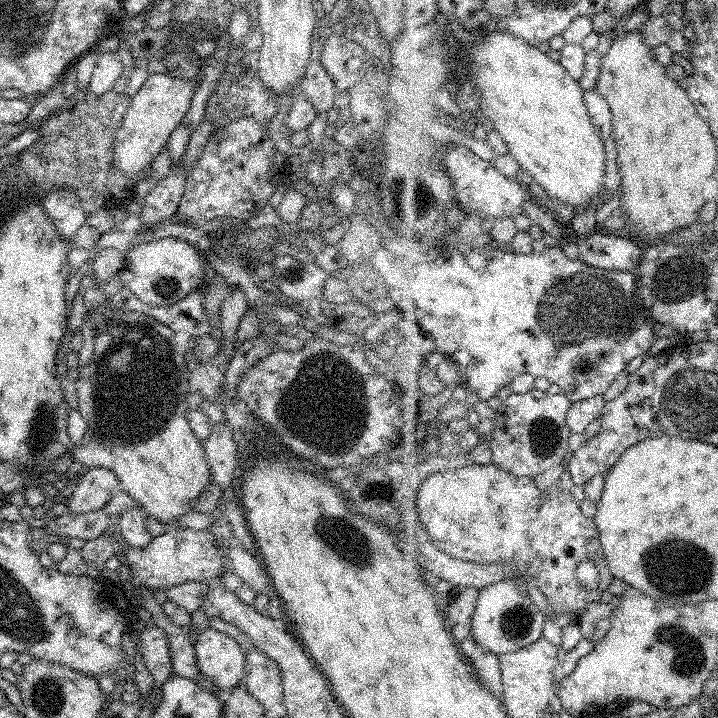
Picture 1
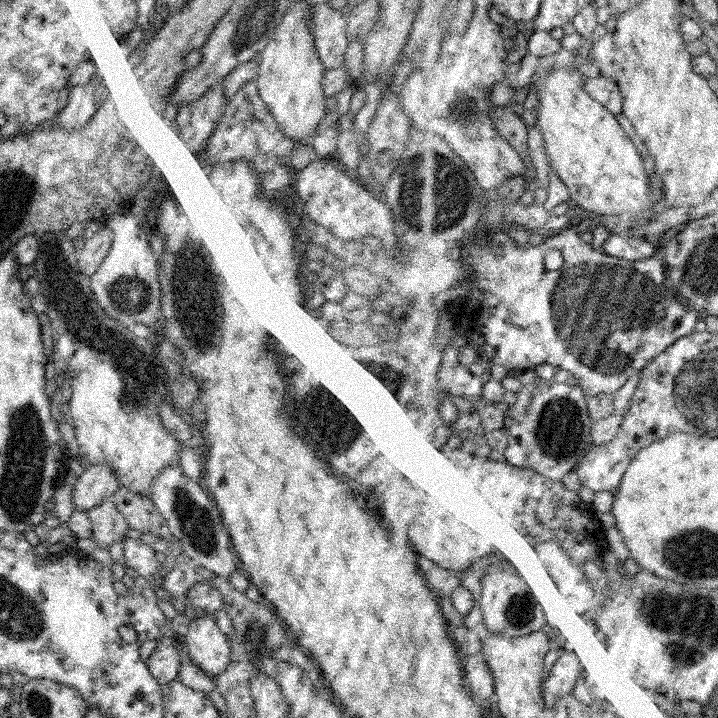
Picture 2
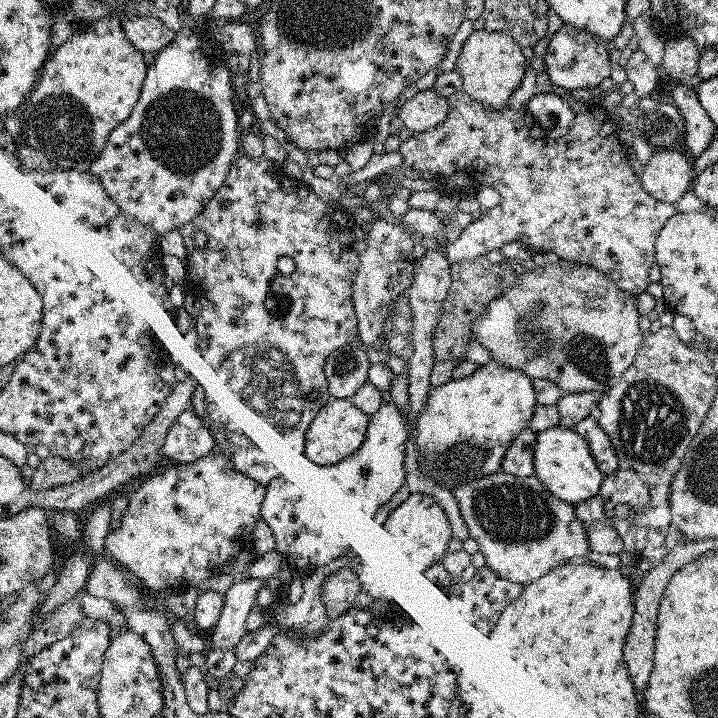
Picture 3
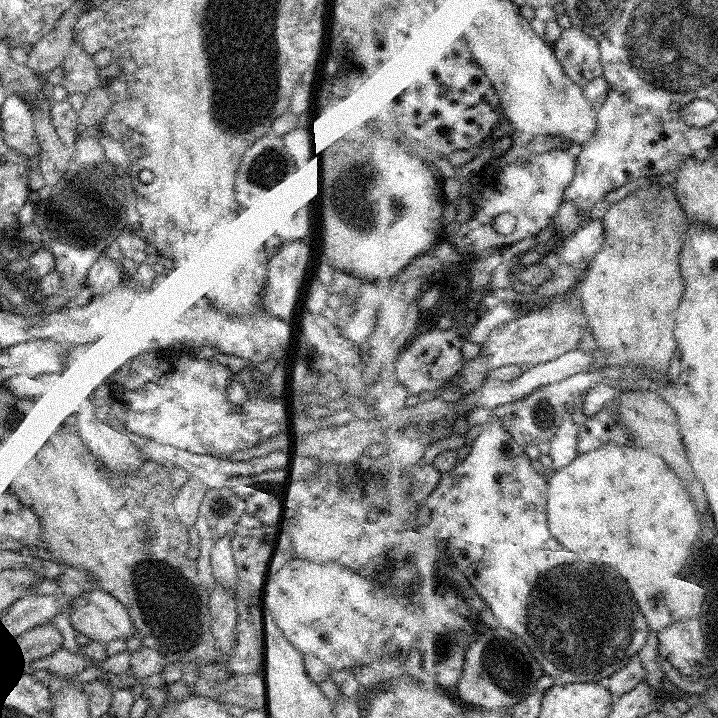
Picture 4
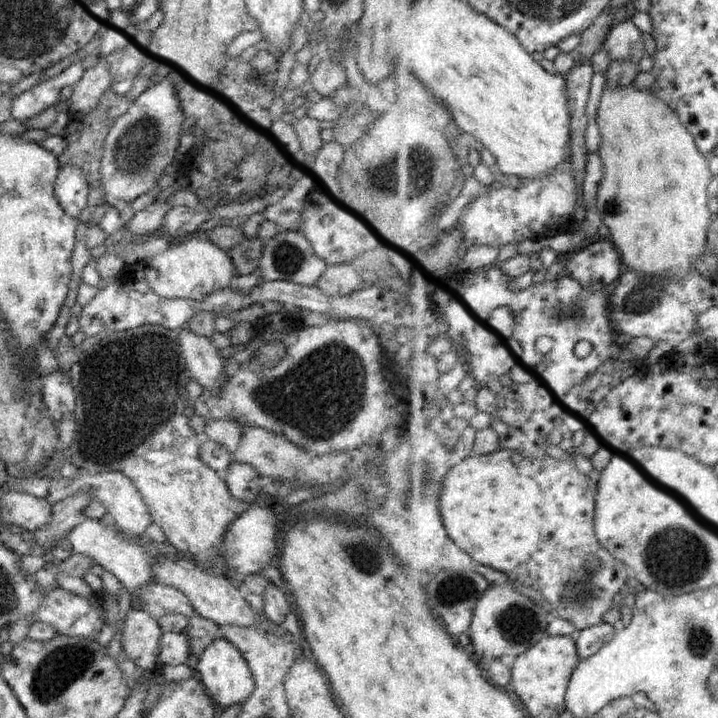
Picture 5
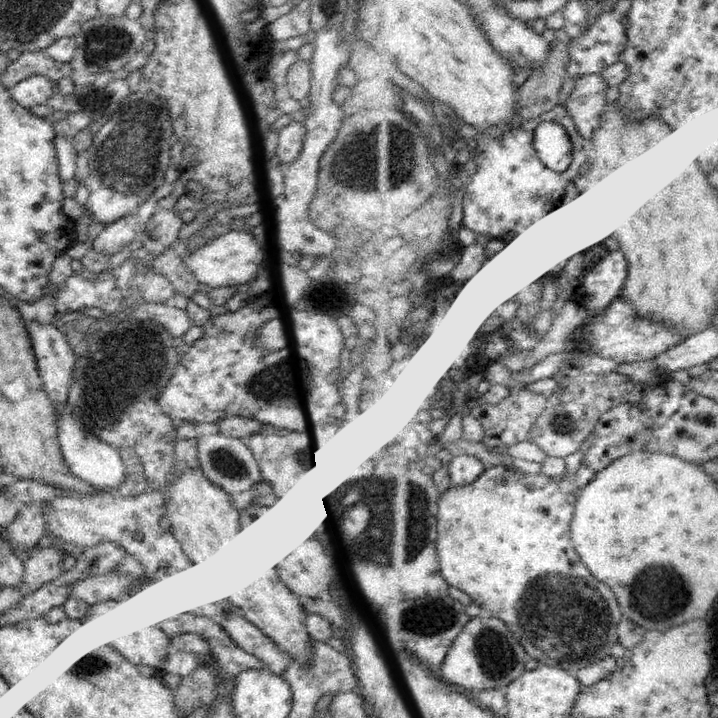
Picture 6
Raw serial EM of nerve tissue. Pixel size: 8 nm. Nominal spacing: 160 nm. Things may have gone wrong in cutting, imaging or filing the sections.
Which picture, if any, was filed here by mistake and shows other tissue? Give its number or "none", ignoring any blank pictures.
3

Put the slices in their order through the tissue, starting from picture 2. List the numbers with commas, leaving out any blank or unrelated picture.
2, 1, 5, 6, 4

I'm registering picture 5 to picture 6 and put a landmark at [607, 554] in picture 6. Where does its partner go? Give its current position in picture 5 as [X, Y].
[616, 524]

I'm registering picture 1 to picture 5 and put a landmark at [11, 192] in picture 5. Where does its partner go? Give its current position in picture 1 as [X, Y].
[6, 198]

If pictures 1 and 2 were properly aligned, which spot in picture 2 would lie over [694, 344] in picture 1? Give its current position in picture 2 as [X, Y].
[706, 335]

